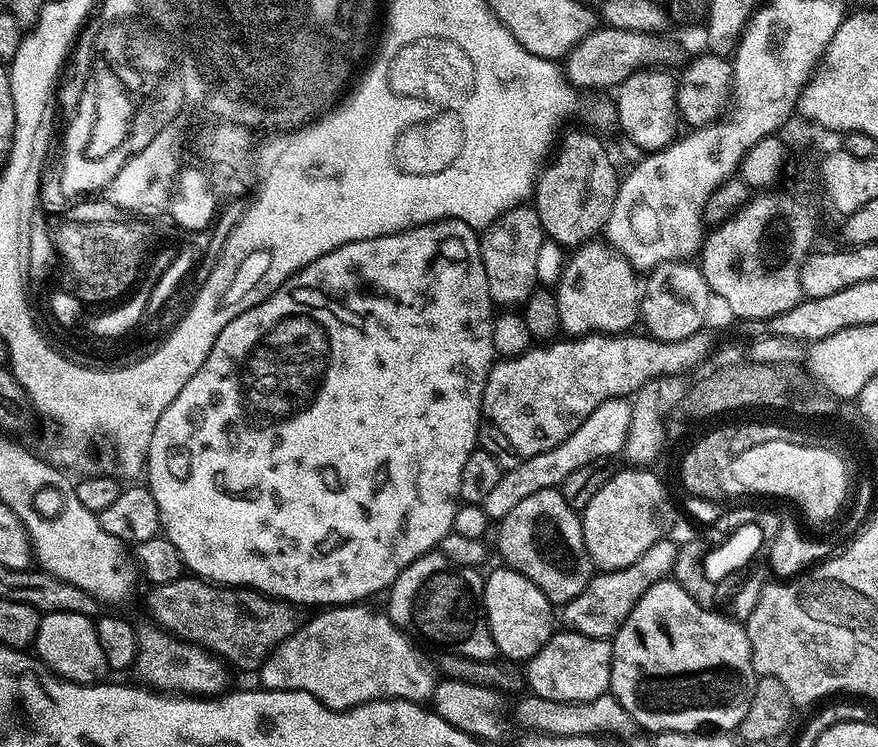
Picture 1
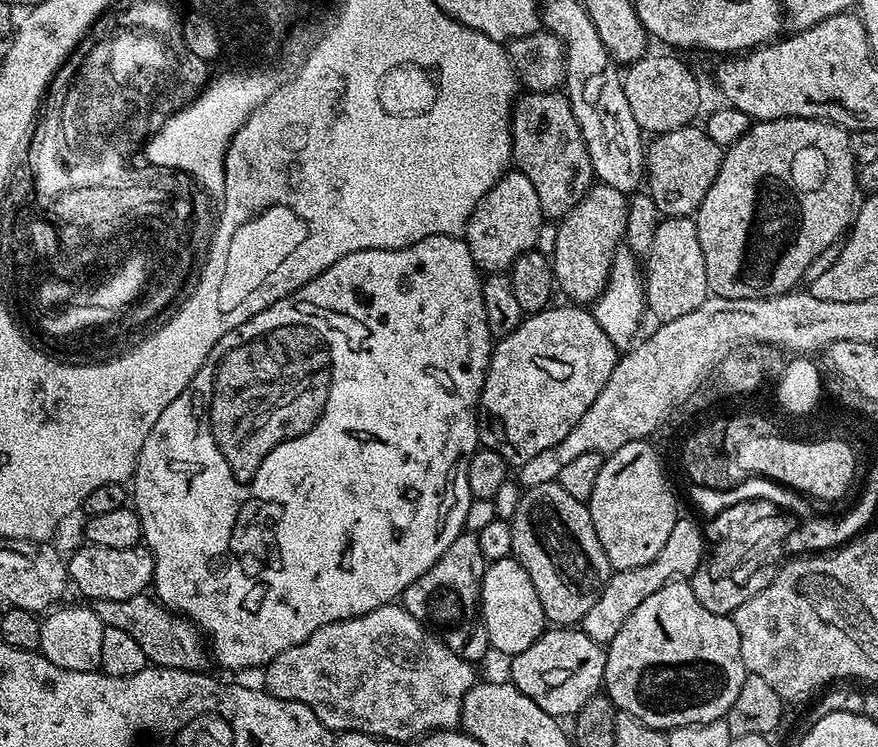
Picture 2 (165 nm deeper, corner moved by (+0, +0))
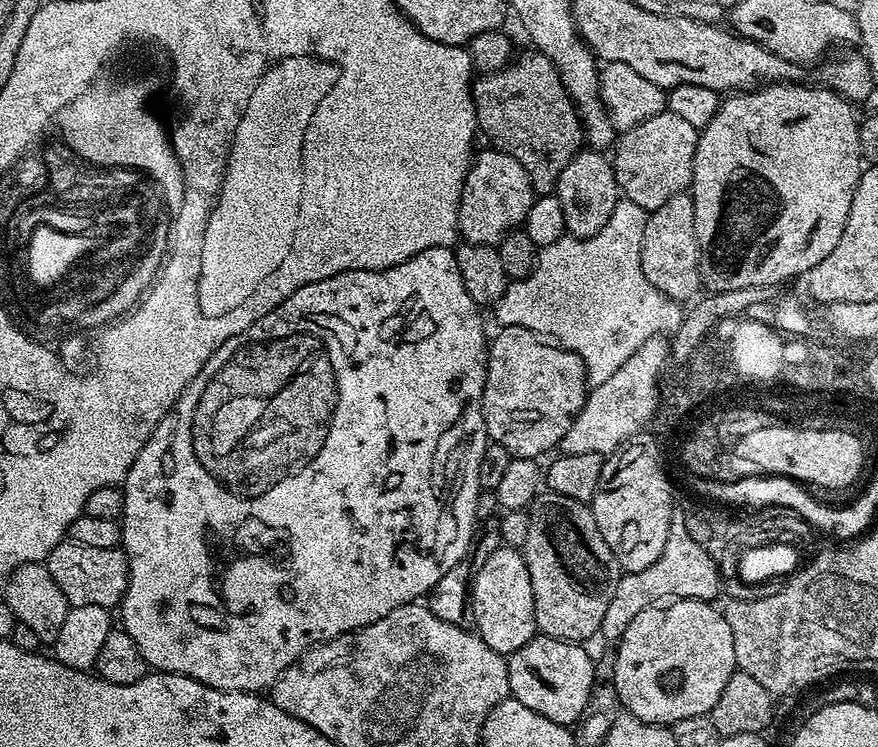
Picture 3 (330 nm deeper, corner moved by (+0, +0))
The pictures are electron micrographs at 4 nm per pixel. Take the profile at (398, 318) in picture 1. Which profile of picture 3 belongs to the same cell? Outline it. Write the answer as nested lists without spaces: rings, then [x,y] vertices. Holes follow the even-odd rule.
[[[431,248],[414,254],[414,258],[398,266],[390,266],[382,270],[346,270],[330,278],[310,282],[302,286],[302,290],[290,294],[290,298],[286,298],[278,307],[270,310],[270,314],[258,318],[254,326],[230,338],[208,359],[206,366],[202,366],[202,370],[193,378],[190,386],[186,386],[186,390],[176,399],[175,406],[165,414],[162,422],[158,422],[146,446],[142,446],[138,458],[134,458],[128,477],[124,479],[122,485],[124,515],[119,521],[120,544],[128,556],[128,589],[124,599],[118,605],[121,620],[119,623],[124,631],[130,634],[130,638],[134,638],[149,669],[177,672],[194,678],[206,686],[227,692],[263,693],[271,689],[273,682],[280,677],[280,672],[286,670],[286,666],[293,664],[305,650],[313,648],[315,644],[324,644],[342,634],[354,632],[357,628],[364,628],[368,624],[378,622],[378,618],[386,618],[390,610],[398,610],[404,604],[427,597],[438,582],[438,578],[442,578],[442,574],[446,574],[450,566],[454,566],[468,555],[474,539],[474,529],[478,524],[476,499],[482,491],[478,482],[478,462],[482,462],[484,447],[490,442],[484,425],[484,383],[488,369],[490,340],[487,335],[484,337],[484,320],[480,317],[480,312],[482,312],[481,305],[476,304],[474,298],[470,298],[470,293],[466,291],[466,282],[462,282],[462,270],[458,270],[455,251],[452,248]]]

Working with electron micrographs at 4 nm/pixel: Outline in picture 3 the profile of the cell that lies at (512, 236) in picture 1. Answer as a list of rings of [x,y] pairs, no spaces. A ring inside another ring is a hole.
[[[488,146],[485,149],[485,152],[477,151],[472,157],[472,163],[468,166],[458,206],[458,232],[467,243],[496,246],[504,235],[517,231],[523,225],[526,214],[530,214],[534,193],[530,174],[522,170],[522,162],[517,162],[514,158],[510,158],[510,154],[500,152],[497,148]]]

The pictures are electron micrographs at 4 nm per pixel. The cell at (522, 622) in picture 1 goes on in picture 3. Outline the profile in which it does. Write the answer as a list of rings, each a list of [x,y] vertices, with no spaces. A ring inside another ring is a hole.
[[[502,546],[486,558],[472,583],[472,619],[475,631],[501,654],[517,652],[537,635],[534,618],[534,594],[523,555],[517,549]]]

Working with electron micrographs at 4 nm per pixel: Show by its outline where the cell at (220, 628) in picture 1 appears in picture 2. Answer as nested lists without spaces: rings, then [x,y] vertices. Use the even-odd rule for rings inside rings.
[[[145,594],[125,600],[94,600],[91,601],[90,607],[98,614],[98,618],[103,622],[105,628],[126,630],[126,634],[130,634],[130,638],[134,638],[134,642],[138,642],[138,646],[142,646],[146,658],[153,665],[161,668],[187,668],[189,670],[200,670],[205,667],[203,664],[206,644],[205,641],[204,644],[200,641],[201,629],[191,620],[173,612],[170,608],[164,607],[151,595]]]

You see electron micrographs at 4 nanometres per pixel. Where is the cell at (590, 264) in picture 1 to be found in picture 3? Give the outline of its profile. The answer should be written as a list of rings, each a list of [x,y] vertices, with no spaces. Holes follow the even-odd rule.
[[[582,150],[558,174],[554,193],[562,202],[562,214],[566,218],[565,233],[576,236],[579,240],[598,234],[606,222],[610,222],[610,214],[614,214],[616,201],[621,199],[620,187],[616,185],[616,175],[612,169],[612,161],[603,151]]]

